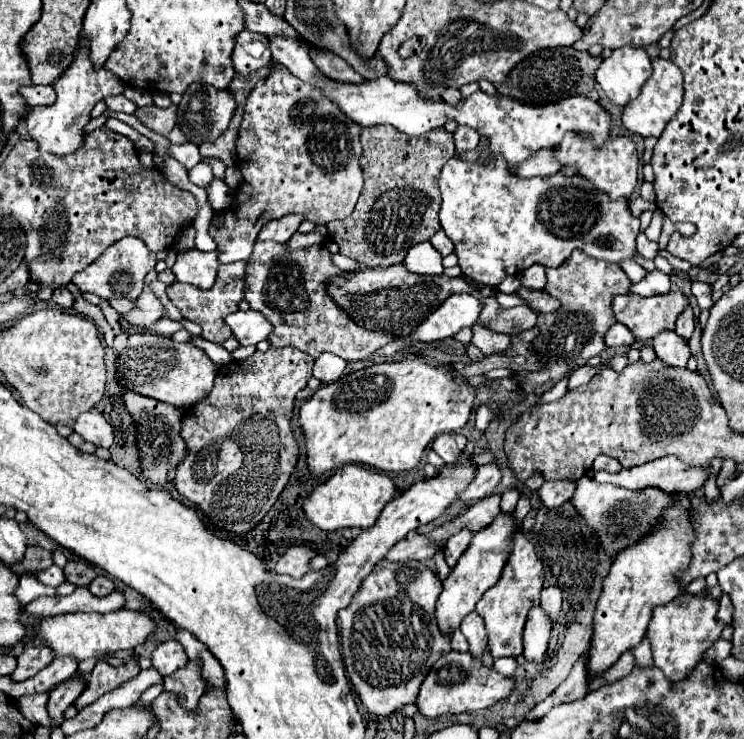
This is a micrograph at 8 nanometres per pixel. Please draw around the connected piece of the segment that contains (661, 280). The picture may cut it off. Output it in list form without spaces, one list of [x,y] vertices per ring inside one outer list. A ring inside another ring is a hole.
[[[653,270],[641,282],[631,284],[631,292],[637,296],[653,296],[653,294],[663,294],[667,290],[669,290],[669,276],[659,270]]]

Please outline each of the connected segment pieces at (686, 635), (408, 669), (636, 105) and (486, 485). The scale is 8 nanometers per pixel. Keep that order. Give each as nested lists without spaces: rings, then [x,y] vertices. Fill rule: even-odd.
[[[705,592],[697,596],[685,594],[683,600],[677,604],[677,598],[671,604],[665,604],[663,608],[655,608],[651,624],[647,628],[647,638],[651,642],[653,650],[653,660],[655,666],[663,670],[665,678],[669,682],[679,682],[691,672],[691,668],[701,662],[701,656],[711,644],[721,636],[721,630],[725,624],[719,624],[715,614],[717,614],[719,602],[715,598],[707,598]]]
[[[381,560],[377,568],[363,580],[355,592],[351,604],[339,612],[339,630],[343,646],[343,662],[347,676],[371,714],[389,716],[417,700],[419,686],[433,664],[447,652],[451,652],[451,640],[439,632],[435,620],[435,602],[441,592],[441,580],[421,562],[389,562]]]
[[[655,58],[653,60],[653,74],[651,78],[643,84],[639,98],[631,100],[625,108],[623,108],[623,126],[641,136],[641,138],[649,138],[655,136],[659,138],[663,128],[667,126],[667,122],[677,114],[677,110],[681,108],[681,100],[683,100],[683,74],[681,70],[671,62],[671,60],[661,60]]]
[[[485,464],[483,468],[475,470],[475,476],[469,482],[469,486],[463,492],[459,492],[459,500],[461,502],[475,502],[475,500],[487,498],[493,494],[499,480],[501,480],[499,468],[495,464]]]

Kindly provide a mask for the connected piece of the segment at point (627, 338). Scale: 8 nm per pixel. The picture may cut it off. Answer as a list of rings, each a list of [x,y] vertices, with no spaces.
[[[613,324],[607,334],[605,334],[605,344],[607,348],[615,348],[615,346],[631,346],[633,344],[633,336],[631,332],[627,332],[627,328],[623,328],[623,324]]]

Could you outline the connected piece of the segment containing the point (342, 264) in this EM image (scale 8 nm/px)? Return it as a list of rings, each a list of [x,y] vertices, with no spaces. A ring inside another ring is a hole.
[[[335,254],[335,256],[331,256],[331,258],[333,258],[333,262],[335,262],[341,270],[347,270],[347,272],[351,272],[351,270],[361,270],[361,264],[355,262],[355,260],[351,260],[351,258],[345,258],[345,256],[341,256],[341,254]]]

